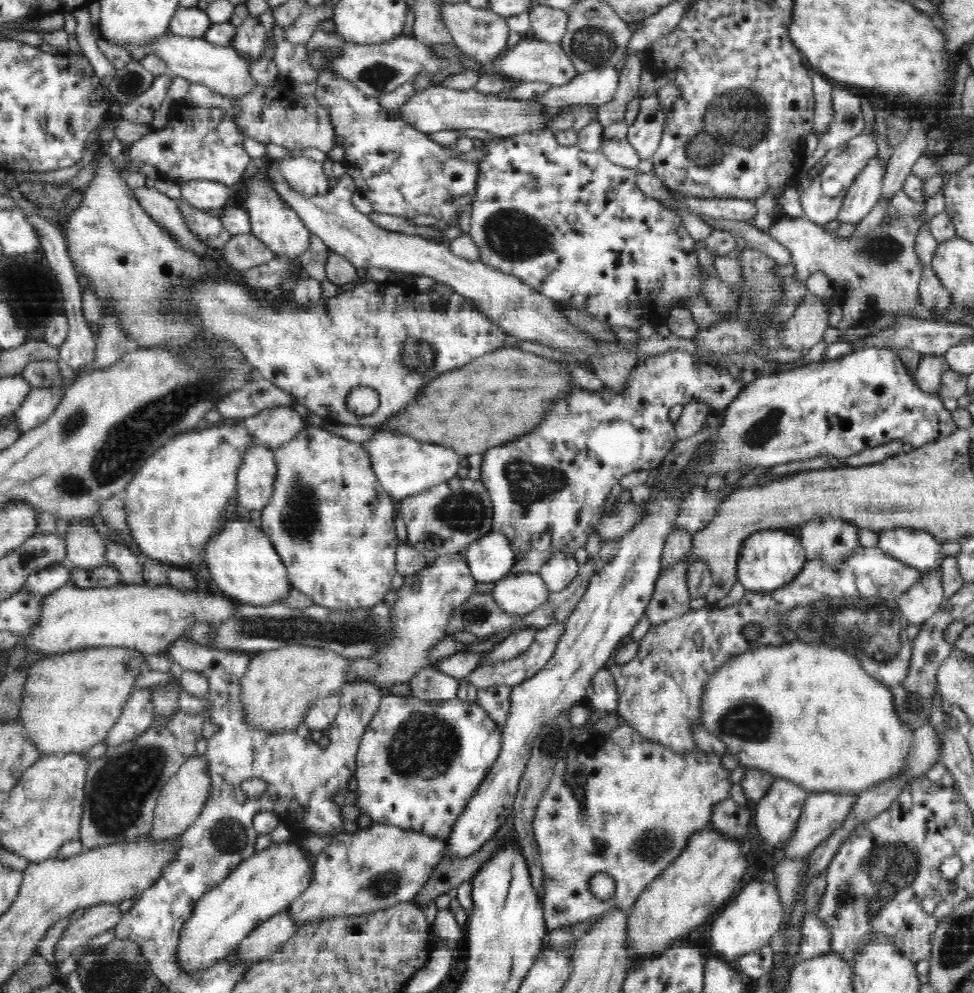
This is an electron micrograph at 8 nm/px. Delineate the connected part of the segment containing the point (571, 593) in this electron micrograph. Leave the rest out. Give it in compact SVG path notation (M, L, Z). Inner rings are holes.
M589 558L584 564L580 563L578 574L572 579L572 584L568 584L560 592L548 596L548 604L540 606L538 611L534 611L528 616L519 616L519 621L536 626L536 631L544 629L550 624L558 624L562 620L566 621L584 596L590 578L594 576L599 565L599 562Z

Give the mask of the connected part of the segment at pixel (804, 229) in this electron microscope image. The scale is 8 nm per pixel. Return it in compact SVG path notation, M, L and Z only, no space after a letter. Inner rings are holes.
M926 211L918 217L905 215L902 218L891 219L888 223L882 221L862 240L858 240L854 235L846 238L846 240L839 240L834 235L835 225L823 226L807 218L798 217L797 219L784 218L776 222L767 233L774 238L775 242L780 244L782 248L786 248L790 253L790 256L792 256L792 262L790 263L795 266L796 272L794 275L797 278L805 282L813 272L823 272L832 280L833 287L843 306L843 317L836 328L844 332L850 327L858 326L863 310L870 310L870 308L876 308L883 314L908 315L920 320L934 318L934 312L926 309L920 303L919 293L920 278L922 278L924 265L922 265L921 257L916 251L916 236L918 236L918 230L925 223Z

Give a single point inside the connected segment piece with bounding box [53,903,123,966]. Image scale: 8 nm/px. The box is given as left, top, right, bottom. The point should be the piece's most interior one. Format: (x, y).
(98, 918)

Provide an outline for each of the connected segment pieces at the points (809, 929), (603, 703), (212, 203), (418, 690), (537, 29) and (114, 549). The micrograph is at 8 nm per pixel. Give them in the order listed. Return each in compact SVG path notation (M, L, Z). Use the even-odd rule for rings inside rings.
M808 914L803 918L800 926L802 940L798 954L801 960L827 955L832 950L832 935L828 934L828 927L816 915Z
M600 670L593 676L586 694L585 702L591 702L593 708L598 712L604 712L606 715L617 712L618 689L614 677L609 670Z
M190 180L181 182L181 198L197 210L206 211L210 208L227 206L235 194L224 184L204 180Z
M432 666L412 676L408 686L416 698L425 701L450 700L457 698L459 680Z
M537 3L529 10L532 34L536 39L560 43L567 29L568 12Z
M105 540L105 562L111 564L118 572L123 585L149 584L143 575L143 565L124 543Z

